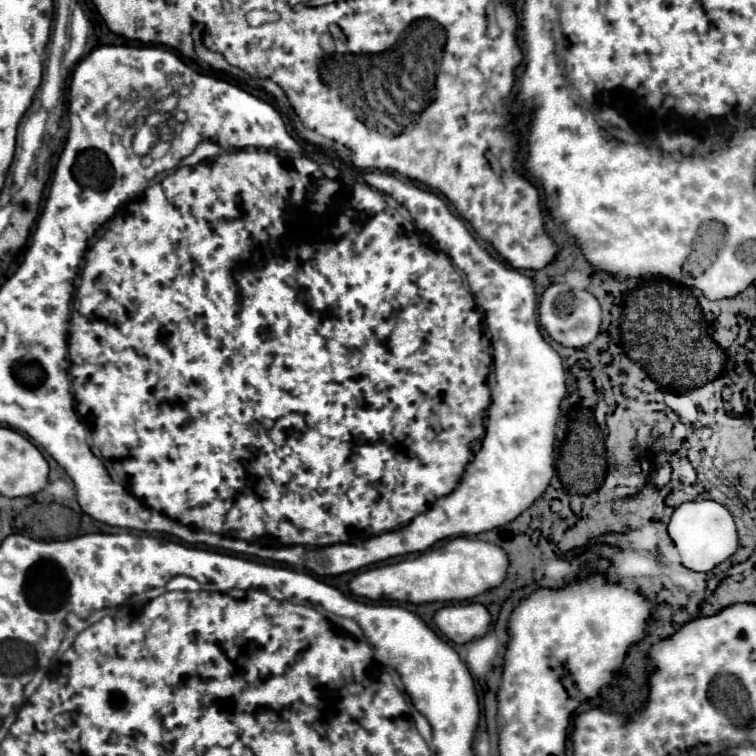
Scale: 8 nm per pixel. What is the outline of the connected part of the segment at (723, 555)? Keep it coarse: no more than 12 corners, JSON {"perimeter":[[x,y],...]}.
{"perimeter":[[680,504],[668,532],[680,562],[710,572],[738,548],[730,510]]}

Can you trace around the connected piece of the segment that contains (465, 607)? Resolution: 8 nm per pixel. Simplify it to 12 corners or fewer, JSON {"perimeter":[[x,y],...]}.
{"perimeter":[[476,602],[444,606],[438,630],[456,644],[488,632],[490,612]]}

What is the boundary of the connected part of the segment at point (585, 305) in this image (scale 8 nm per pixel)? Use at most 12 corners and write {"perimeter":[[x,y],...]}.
{"perimeter":[[552,284],[538,322],[568,348],[590,344],[600,304],[568,284]]}

